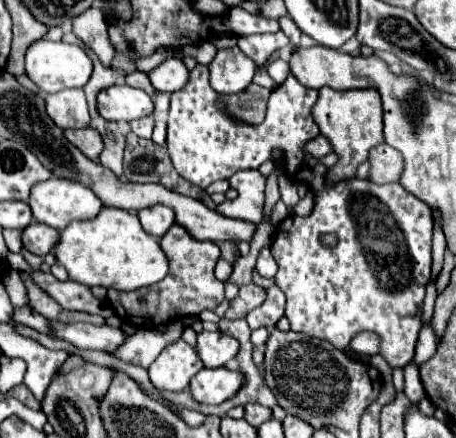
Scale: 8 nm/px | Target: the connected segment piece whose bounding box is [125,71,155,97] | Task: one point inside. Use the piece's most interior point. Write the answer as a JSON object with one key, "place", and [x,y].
{"place":[137,79]}

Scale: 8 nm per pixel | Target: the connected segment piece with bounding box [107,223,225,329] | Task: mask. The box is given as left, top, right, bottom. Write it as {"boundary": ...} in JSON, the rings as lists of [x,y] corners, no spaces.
{"boundary":[[[173,225],[161,239],[161,249],[169,257],[169,273],[163,281],[137,291],[107,291],[107,299],[113,307],[113,311],[121,317],[121,321],[127,321],[141,329],[155,329],[159,325],[167,325],[175,319],[183,317],[197,317],[205,309],[217,309],[223,301],[225,285],[217,281],[215,277],[215,263],[221,257],[219,247],[213,241],[197,241],[193,239],[187,229],[181,225]]]}

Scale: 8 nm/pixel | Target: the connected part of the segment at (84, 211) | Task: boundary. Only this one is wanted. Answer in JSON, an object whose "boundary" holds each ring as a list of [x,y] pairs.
{"boundary":[[[51,177],[45,183],[39,183],[37,187],[33,187],[31,197],[29,197],[29,207],[33,211],[35,221],[45,223],[49,227],[55,227],[55,229],[63,231],[71,221],[93,219],[101,211],[103,203],[97,199],[95,193],[91,193],[89,187],[83,187],[81,183],[75,183],[71,179]]]}

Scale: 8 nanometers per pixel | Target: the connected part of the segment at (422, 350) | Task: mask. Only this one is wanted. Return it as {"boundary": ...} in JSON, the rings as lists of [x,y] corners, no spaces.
{"boundary":[[[427,325],[421,329],[419,333],[419,339],[417,339],[417,347],[415,347],[415,357],[413,357],[413,363],[419,367],[421,363],[429,361],[435,351],[437,351],[437,341],[435,341],[435,335],[433,335],[433,329]]]}

